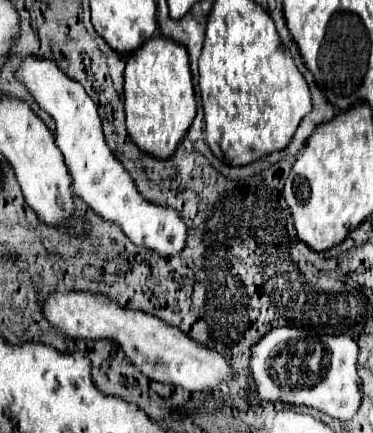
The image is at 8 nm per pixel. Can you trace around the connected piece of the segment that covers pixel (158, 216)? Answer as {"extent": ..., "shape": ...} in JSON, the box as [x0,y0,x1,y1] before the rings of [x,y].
{"extent":[17,58,187,258],"shape":[[[27,58],[17,76],[29,88],[37,104],[47,114],[51,114],[57,124],[55,142],[63,152],[65,164],[69,166],[69,172],[73,176],[73,192],[83,198],[99,216],[119,224],[133,244],[155,250],[157,254],[167,258],[179,254],[187,240],[185,222],[175,210],[155,206],[137,192],[135,182],[109,150],[101,130],[97,106],[89,98],[85,88],[63,74],[55,62],[41,58]]]}

